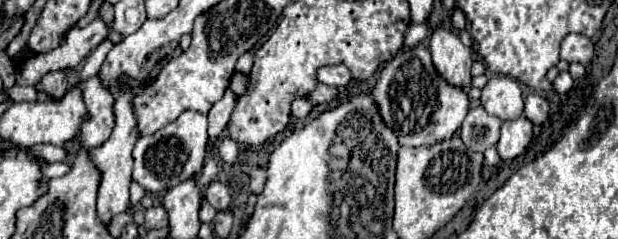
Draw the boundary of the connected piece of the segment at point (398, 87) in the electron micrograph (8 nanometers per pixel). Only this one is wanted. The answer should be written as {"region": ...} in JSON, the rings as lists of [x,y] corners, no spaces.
{"region":[[[424,45],[398,51],[398,55],[386,63],[374,91],[374,101],[382,111],[382,119],[398,135],[400,145],[422,147],[454,135],[466,113],[470,111],[470,97],[466,87],[450,85],[430,61],[430,51]]]}

